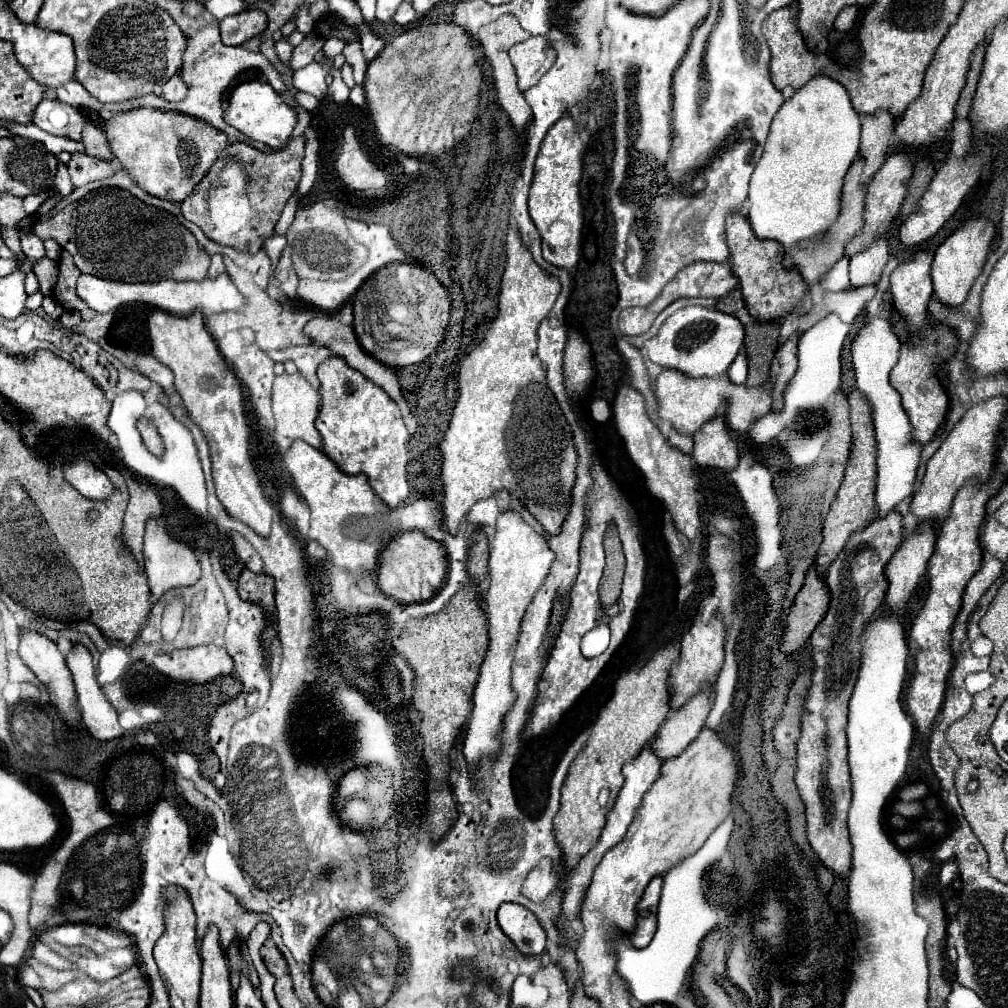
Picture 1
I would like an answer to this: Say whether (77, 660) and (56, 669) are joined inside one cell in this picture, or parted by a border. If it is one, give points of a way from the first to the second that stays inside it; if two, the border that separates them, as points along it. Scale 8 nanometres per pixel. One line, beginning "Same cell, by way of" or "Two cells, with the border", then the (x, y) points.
Two cells, with the border (65, 657), (66, 664), (68, 665), (68, 668), (70, 669), (70, 672), (73, 676), (73, 683), (75, 686), (77, 696), (77, 704)

